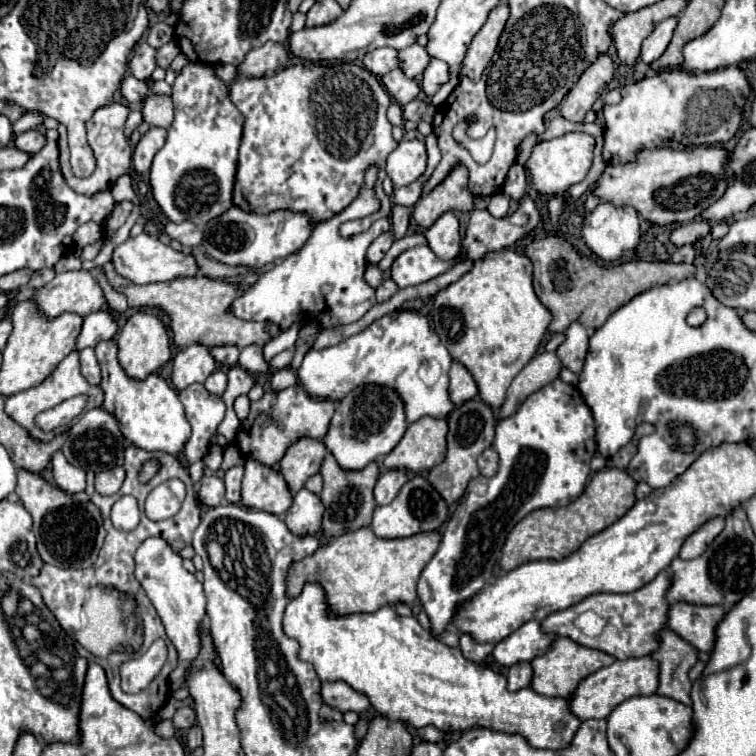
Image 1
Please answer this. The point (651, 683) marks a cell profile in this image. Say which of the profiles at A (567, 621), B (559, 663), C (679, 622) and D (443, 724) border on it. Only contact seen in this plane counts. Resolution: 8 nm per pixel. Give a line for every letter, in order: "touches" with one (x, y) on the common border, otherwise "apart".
A: touches (633, 657)
B: touches (591, 673)
C: apart
D: touches (572, 711)

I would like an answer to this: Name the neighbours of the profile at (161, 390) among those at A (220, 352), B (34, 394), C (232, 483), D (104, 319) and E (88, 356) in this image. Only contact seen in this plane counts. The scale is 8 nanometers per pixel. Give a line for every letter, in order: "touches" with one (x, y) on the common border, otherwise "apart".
A: apart
B: touches (103, 394)
C: apart
D: touches (103, 340)
E: touches (98, 365)

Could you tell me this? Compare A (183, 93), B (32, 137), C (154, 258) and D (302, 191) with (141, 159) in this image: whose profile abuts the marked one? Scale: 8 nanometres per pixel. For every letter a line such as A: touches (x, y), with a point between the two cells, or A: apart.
A: touches (157, 151)
B: apart
C: apart
D: apart

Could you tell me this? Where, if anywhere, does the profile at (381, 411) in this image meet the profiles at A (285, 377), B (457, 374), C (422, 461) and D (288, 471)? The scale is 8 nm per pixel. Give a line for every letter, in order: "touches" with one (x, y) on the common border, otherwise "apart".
A: apart
B: apart
C: touches (398, 442)
D: touches (324, 446)

